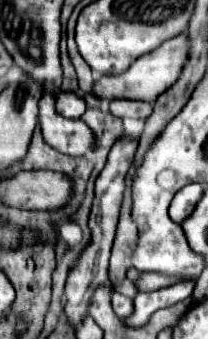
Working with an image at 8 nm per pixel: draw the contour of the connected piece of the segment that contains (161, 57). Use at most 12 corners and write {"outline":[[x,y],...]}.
{"outline":[[189,36],[167,40],[125,74],[103,76],[99,98],[153,102],[189,60]]}

